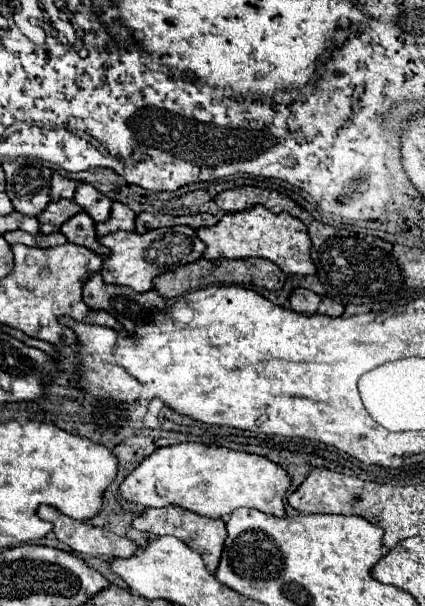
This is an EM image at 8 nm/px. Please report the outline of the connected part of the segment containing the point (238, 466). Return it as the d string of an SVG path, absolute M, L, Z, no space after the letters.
M184 442L156 448L124 478L120 494L126 502L152 508L176 504L210 518L222 518L240 506L256 508L272 516L284 516L284 496L288 488L290 476L286 470L264 456Z

